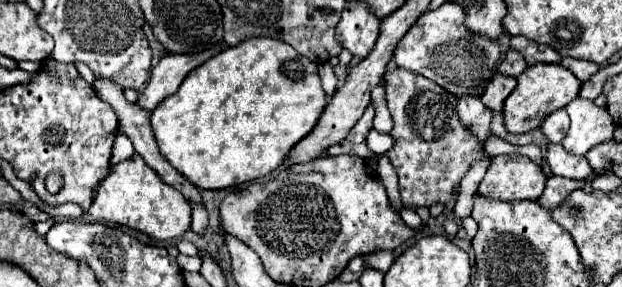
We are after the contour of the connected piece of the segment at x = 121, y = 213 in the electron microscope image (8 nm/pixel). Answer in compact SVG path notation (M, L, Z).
M134 153L130 159L116 163L110 173L96 187L94 201L88 209L94 221L120 223L138 229L158 241L180 239L190 229L190 203L172 185L166 185L160 175L144 163L144 159Z

